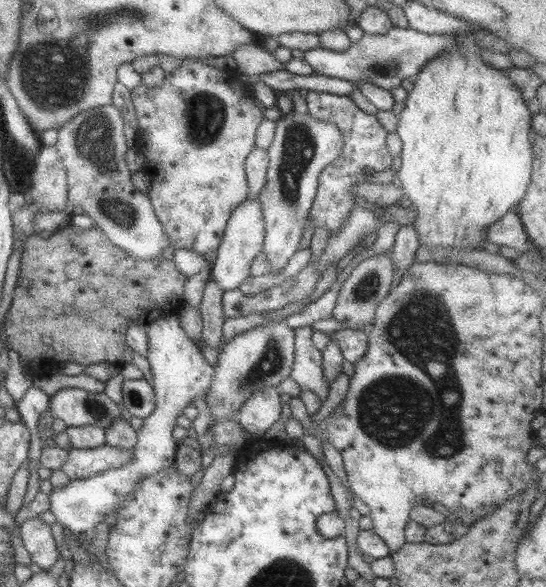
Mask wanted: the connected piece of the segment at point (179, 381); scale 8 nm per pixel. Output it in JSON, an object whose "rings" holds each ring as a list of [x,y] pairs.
{"rings":[[[176,311],[161,314],[150,321],[146,327],[148,352],[146,359],[152,375],[155,407],[152,413],[142,420],[140,430],[136,432],[136,445],[133,447],[130,462],[86,479],[70,480],[62,489],[53,489],[48,494],[49,511],[55,521],[77,536],[89,533],[100,519],[108,513],[114,513],[122,497],[130,497],[134,485],[160,469],[166,469],[175,463],[174,453],[179,441],[172,437],[172,427],[176,417],[194,400],[204,397],[214,375],[214,368],[202,357],[198,349],[180,327]]]}

